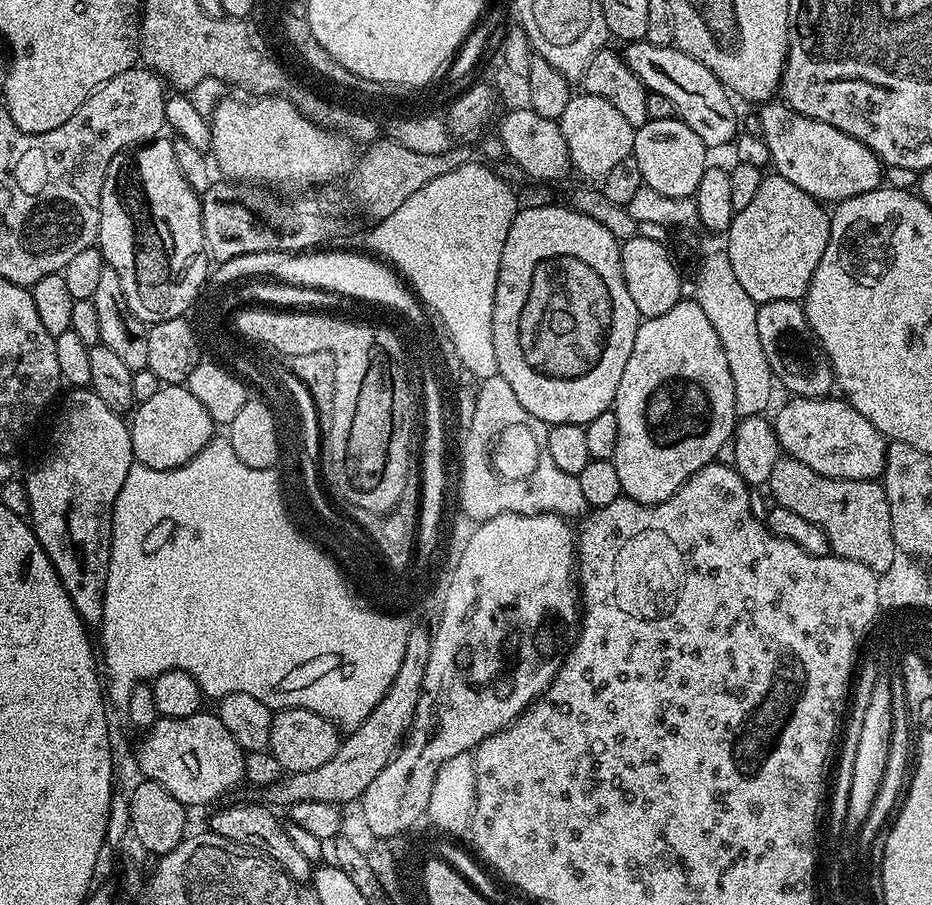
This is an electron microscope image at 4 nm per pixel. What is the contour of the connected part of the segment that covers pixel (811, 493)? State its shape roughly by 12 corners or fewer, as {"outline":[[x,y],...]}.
{"outline":[[787,454],[766,485],[831,555],[881,574],[898,549],[883,483]]}

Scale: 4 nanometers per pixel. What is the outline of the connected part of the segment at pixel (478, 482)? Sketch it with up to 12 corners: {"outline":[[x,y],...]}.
{"outline":[[500,375],[460,448],[453,536],[502,513],[589,511],[549,425]]}

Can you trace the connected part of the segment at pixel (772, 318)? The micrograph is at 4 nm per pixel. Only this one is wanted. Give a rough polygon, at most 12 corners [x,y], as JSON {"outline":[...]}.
{"outline":[[803,303],[758,307],[758,339],[792,396],[834,388]]}

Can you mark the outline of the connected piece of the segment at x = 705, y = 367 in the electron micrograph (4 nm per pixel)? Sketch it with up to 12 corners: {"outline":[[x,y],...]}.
{"outline":[[702,306],[641,319],[614,411],[623,495],[661,504],[729,447]]}

